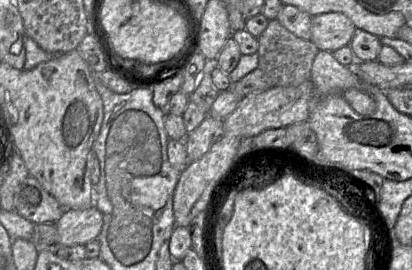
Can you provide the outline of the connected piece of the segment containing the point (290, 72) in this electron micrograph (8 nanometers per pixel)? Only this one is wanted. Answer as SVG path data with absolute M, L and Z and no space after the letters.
M276 19L269 20L258 40L258 68L274 81L275 86L298 86L311 77L313 60L319 49L310 40L295 36Z

